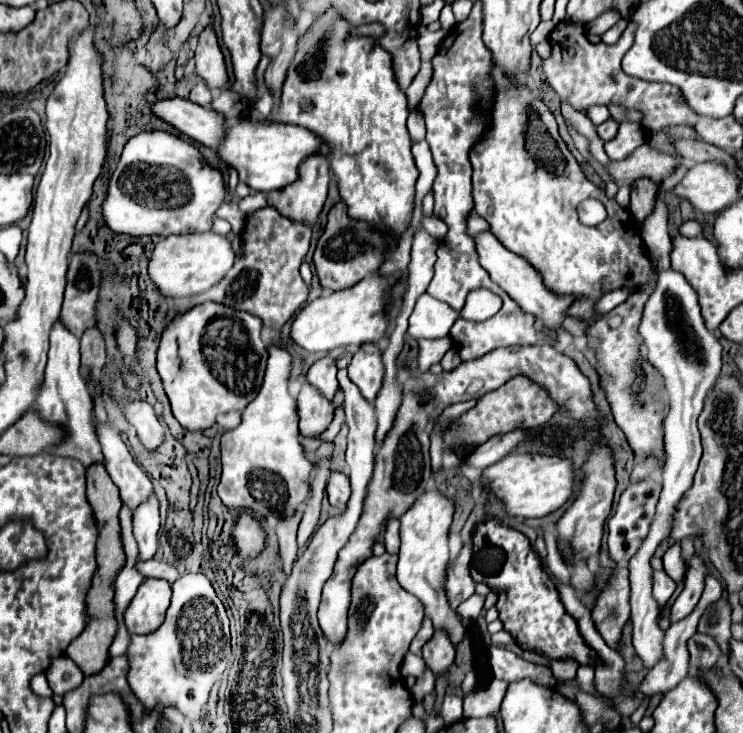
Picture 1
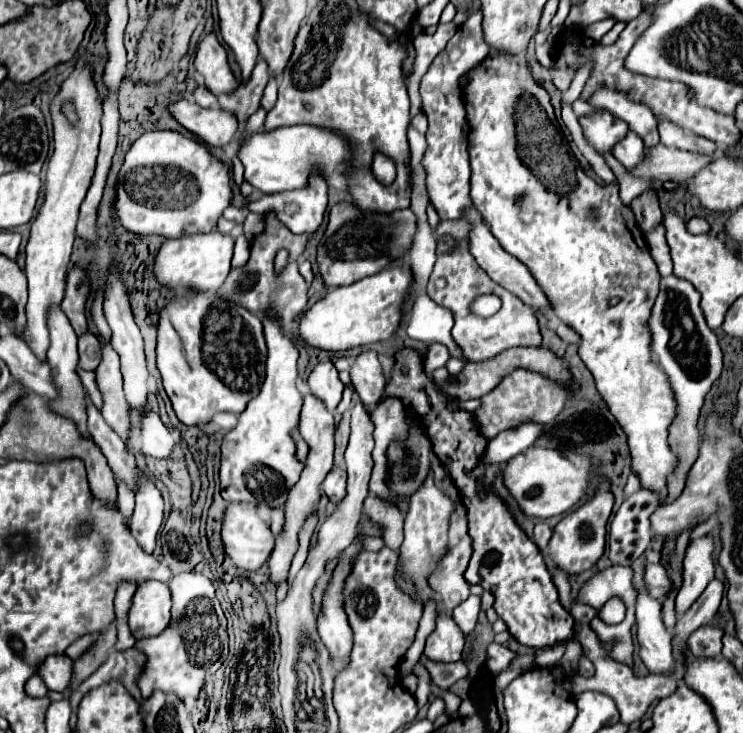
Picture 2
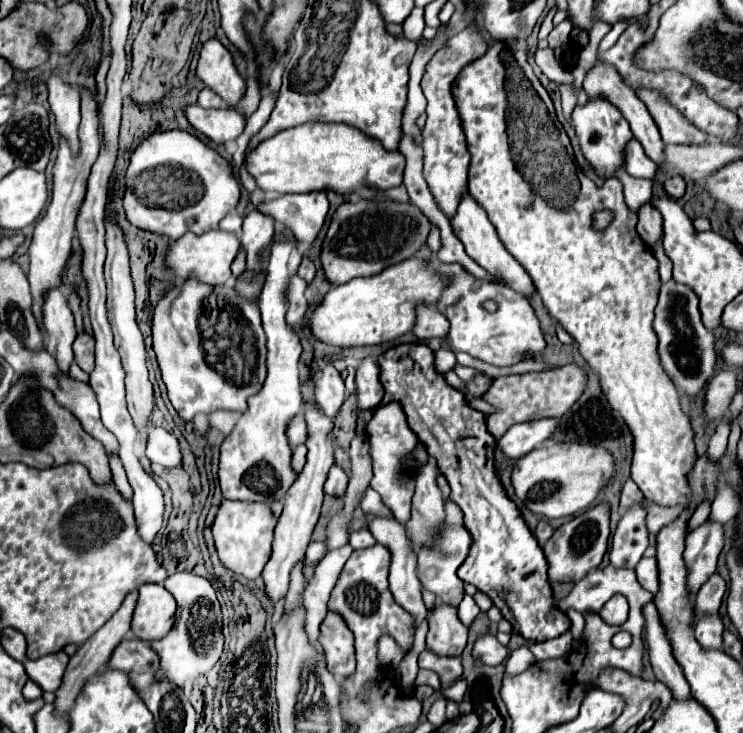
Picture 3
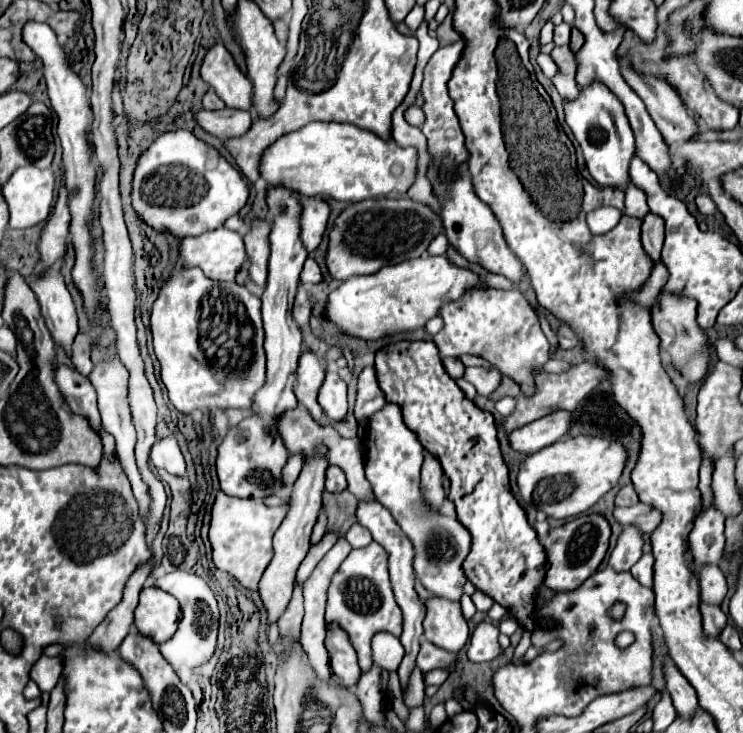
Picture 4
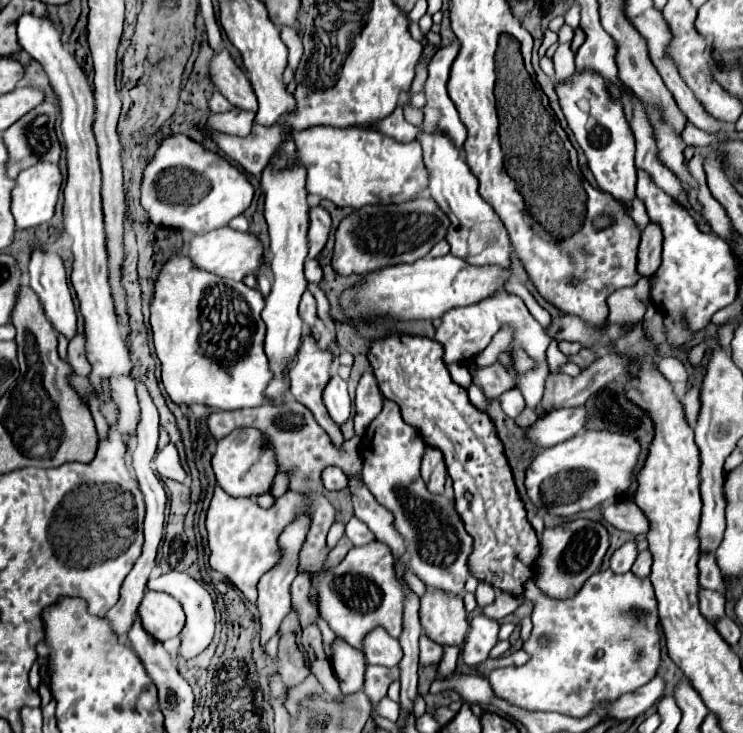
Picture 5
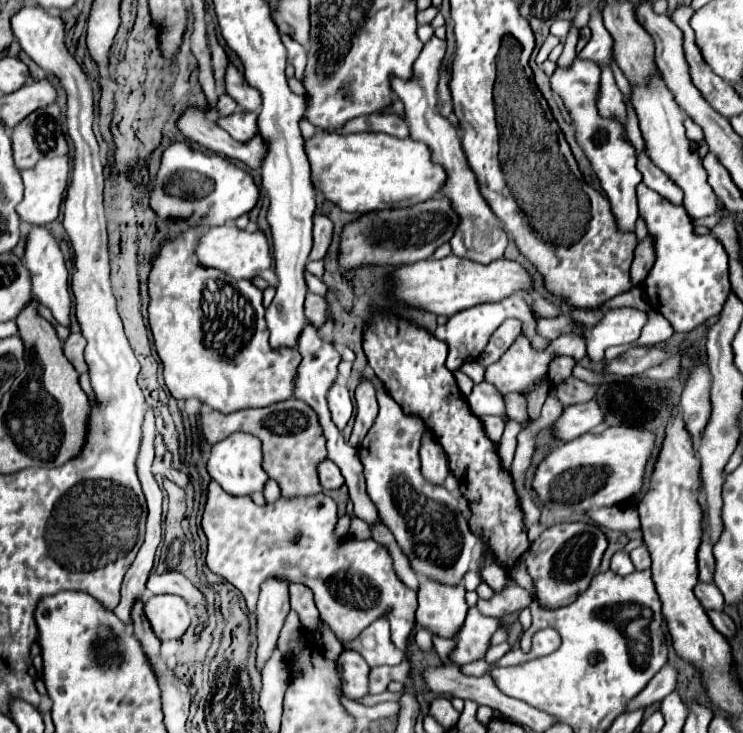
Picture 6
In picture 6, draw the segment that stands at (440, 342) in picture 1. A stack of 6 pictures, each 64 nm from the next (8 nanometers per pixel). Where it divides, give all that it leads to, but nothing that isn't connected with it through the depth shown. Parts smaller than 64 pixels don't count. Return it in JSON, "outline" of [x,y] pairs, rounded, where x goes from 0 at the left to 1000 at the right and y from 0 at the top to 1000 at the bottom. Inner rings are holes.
{"outline":[[[611,505],[608,510],[611,510],[614,521],[616,521],[619,535],[622,535],[624,540],[630,540],[630,538],[633,538],[633,532],[635,532],[635,527],[638,527],[638,521],[635,521],[630,513],[624,513],[624,508],[619,508],[619,505]]]}

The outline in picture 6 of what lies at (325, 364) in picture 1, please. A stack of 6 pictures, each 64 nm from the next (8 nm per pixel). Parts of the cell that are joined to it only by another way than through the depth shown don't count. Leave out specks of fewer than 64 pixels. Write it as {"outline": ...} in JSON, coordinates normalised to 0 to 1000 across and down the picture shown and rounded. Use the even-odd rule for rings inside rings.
{"outline":[[[450,521],[447,529],[441,532],[441,554],[444,554],[444,562],[447,562],[447,573],[450,578],[463,587],[463,581],[468,578],[471,568],[474,568],[474,546],[471,546],[471,538],[468,538],[468,529],[460,527],[458,521]]]}

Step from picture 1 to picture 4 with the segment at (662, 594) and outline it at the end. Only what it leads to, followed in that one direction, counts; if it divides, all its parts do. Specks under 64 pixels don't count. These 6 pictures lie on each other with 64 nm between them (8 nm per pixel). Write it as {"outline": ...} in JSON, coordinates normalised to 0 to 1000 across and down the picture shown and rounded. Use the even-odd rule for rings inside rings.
{"outline":[[[867,756],[853,772],[851,772],[851,786],[864,797],[864,799],[869,799],[869,802],[878,802],[878,789],[880,789],[880,778],[878,778],[878,772],[880,772],[880,761],[878,761],[878,756]]]}

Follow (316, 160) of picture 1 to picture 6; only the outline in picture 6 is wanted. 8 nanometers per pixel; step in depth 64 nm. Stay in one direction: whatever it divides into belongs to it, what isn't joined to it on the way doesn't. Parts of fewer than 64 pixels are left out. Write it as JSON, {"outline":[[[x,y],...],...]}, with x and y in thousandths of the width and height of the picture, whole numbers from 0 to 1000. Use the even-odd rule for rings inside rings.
{"outline":[[[423,292],[420,322],[423,322],[423,336],[417,344],[417,355],[433,355],[447,327],[447,300],[436,292]]]}

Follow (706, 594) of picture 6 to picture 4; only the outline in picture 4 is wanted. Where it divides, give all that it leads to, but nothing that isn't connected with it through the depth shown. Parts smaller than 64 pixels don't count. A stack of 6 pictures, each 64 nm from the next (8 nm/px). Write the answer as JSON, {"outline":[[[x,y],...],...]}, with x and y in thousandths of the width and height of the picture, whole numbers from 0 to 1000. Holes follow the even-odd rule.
{"outline":[[[942,824],[942,838],[945,838],[945,859],[948,859],[948,868],[966,870],[969,868],[969,859],[977,854],[977,840],[969,832],[969,827]]]}

